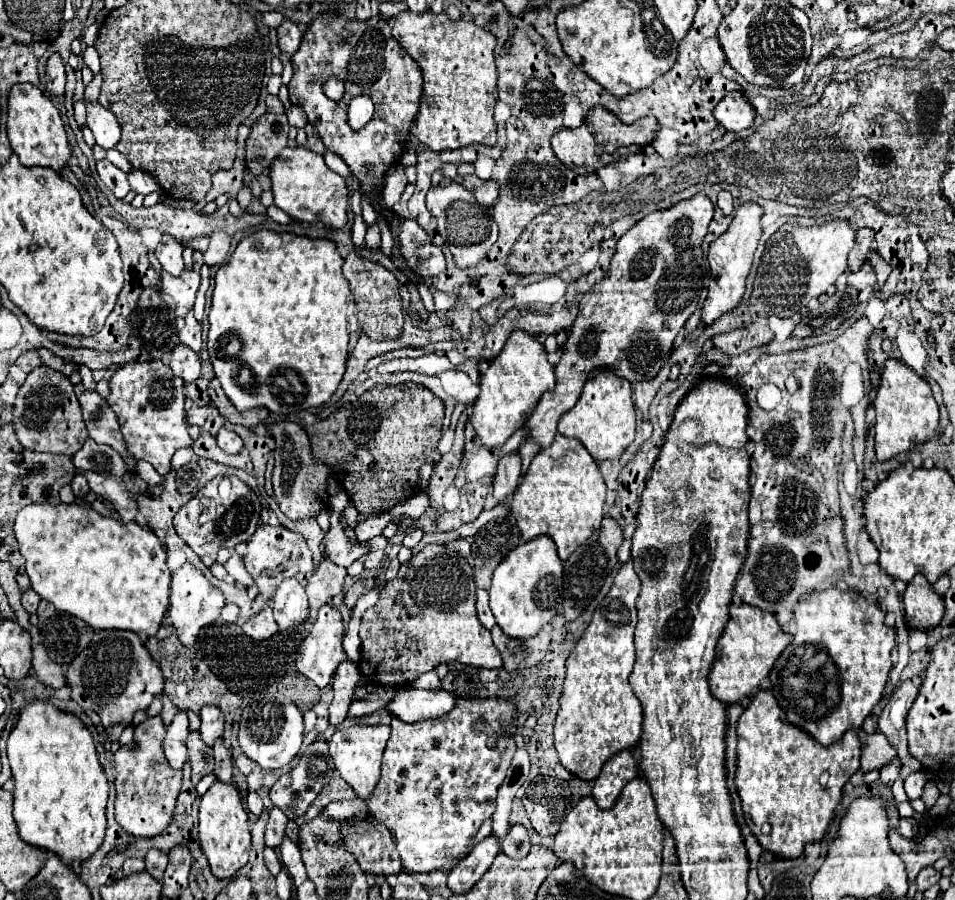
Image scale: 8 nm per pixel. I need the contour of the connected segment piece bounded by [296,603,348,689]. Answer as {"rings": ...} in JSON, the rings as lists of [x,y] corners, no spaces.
{"rings":[[[330,603],[320,607],[318,617],[316,617],[316,621],[312,625],[312,631],[302,641],[302,649],[300,649],[300,655],[298,655],[298,661],[296,661],[298,673],[312,679],[320,689],[328,687],[338,663],[348,659],[348,655],[344,655],[342,637],[344,637],[344,621],[342,621],[342,615],[338,613],[338,609],[334,605],[330,605]]]}

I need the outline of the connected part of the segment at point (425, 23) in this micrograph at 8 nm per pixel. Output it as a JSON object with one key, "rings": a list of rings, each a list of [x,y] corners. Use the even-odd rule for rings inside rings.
{"rings":[[[402,11],[392,21],[394,39],[418,61],[424,73],[424,93],[420,111],[410,133],[432,151],[462,149],[470,143],[494,145],[496,123],[492,109],[496,103],[496,37],[468,19],[450,19],[446,13]]]}

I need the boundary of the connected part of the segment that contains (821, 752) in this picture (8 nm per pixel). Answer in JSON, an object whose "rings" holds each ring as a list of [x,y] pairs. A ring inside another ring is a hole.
{"rings":[[[758,691],[738,719],[736,765],[736,787],[748,827],[756,835],[764,823],[772,825],[770,835],[756,835],[758,843],[782,859],[796,859],[808,843],[824,839],[842,789],[860,767],[860,741],[856,731],[848,731],[838,743],[822,747],[806,731],[788,723],[770,691]],[[822,775],[830,775],[828,781]]]}

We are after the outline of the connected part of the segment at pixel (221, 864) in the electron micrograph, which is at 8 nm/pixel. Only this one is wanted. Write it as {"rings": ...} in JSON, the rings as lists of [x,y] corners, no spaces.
{"rings":[[[214,781],[212,787],[200,799],[200,823],[198,837],[204,855],[208,857],[210,869],[220,879],[230,879],[246,861],[250,851],[250,821],[242,805],[242,795],[236,783]]]}

